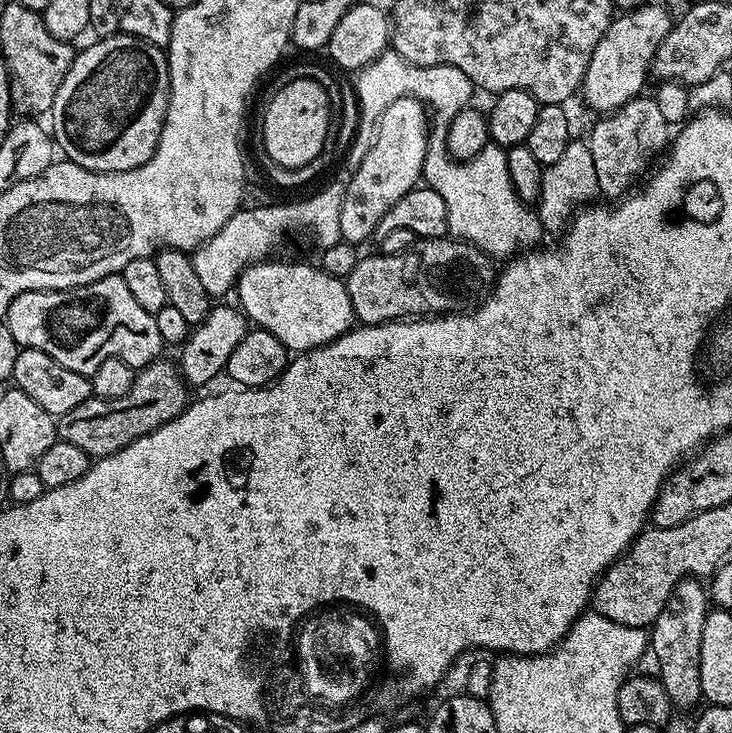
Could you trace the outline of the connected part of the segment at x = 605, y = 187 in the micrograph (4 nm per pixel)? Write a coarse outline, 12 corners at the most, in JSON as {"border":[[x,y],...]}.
{"border":[[648,94],[586,136],[603,195],[620,198],[669,147]]}

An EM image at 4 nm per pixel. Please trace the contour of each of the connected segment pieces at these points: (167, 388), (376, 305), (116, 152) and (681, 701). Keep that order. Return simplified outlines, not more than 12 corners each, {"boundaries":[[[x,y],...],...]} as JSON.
{"boundaries":[[[175,363],[141,368],[122,398],[56,420],[59,439],[109,456],[190,403]],[[455,238],[357,259],[361,325],[444,314],[494,283],[493,261]],[[106,36],[77,51],[50,109],[86,170],[152,157],[165,49]],[[680,580],[650,625],[673,709],[701,703],[710,597]]]}

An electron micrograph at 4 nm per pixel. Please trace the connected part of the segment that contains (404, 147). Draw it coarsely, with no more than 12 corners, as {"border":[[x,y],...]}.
{"border":[[403,96],[382,110],[343,185],[343,243],[371,241],[421,183],[430,113]]}

